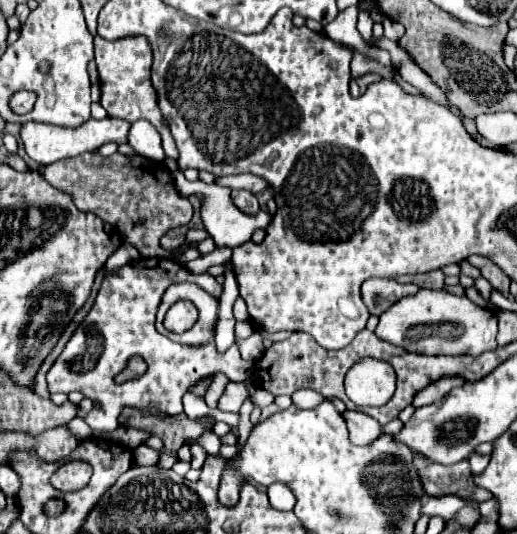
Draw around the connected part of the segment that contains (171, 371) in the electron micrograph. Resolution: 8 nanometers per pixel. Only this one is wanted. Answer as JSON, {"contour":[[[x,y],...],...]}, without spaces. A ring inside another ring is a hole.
{"contour":[[[143,257],[119,267],[113,273],[105,273],[91,311],[73,331],[63,353],[49,369],[47,387],[51,393],[81,391],[91,401],[101,403],[101,409],[89,411],[85,415],[85,423],[95,433],[115,431],[119,427],[117,417],[125,405],[138,409],[161,409],[169,415],[181,413],[181,397],[187,393],[191,383],[199,381],[205,375],[225,373],[231,381],[245,381],[251,375],[251,365],[241,359],[237,345],[231,345],[225,353],[219,353],[215,341],[209,341],[201,347],[189,347],[173,343],[165,335],[157,333],[155,315],[161,303],[161,295],[171,283],[179,281],[193,281],[217,299],[223,293],[223,287],[215,281],[215,277],[209,273],[195,275],[173,259]],[[133,355],[145,359],[147,373],[138,379],[117,385],[115,375],[125,369],[127,361]]]}

